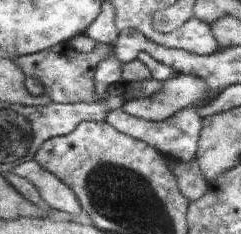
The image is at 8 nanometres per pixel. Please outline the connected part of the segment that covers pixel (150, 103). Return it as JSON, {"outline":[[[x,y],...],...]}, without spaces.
{"outline":[[[176,73],[175,78],[169,78],[162,84],[159,94],[125,101],[123,110],[135,118],[161,122],[183,108],[205,106],[213,100],[207,94],[205,80],[191,74]]]}

